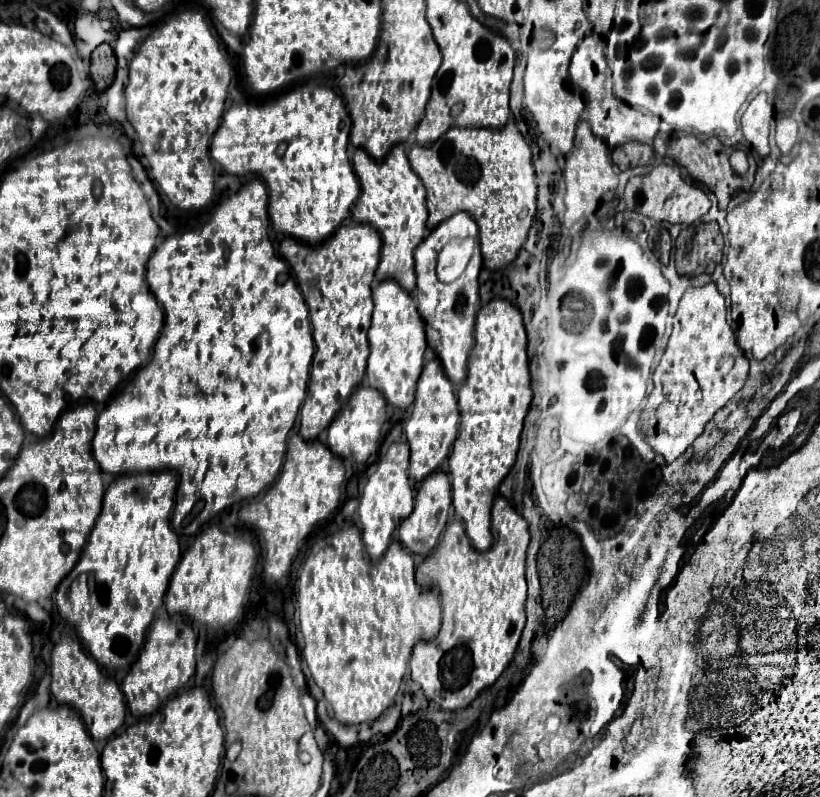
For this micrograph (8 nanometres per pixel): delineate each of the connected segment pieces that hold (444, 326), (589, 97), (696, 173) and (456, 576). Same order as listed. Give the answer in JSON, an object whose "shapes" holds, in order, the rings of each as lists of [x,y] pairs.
{"shapes":[[[[458,211],[452,217],[448,217],[446,221],[442,221],[440,225],[436,225],[428,237],[424,237],[424,241],[416,247],[414,251],[414,261],[416,261],[416,275],[418,275],[418,283],[416,283],[416,301],[420,307],[420,313],[426,321],[426,337],[428,337],[428,345],[436,351],[436,357],[442,361],[446,375],[460,383],[466,379],[466,369],[468,369],[468,355],[470,349],[474,345],[474,321],[476,321],[476,313],[480,309],[480,295],[478,295],[478,273],[482,269],[482,255],[480,251],[474,251],[474,255],[468,261],[466,271],[452,283],[442,283],[436,277],[436,259],[438,253],[442,251],[442,247],[452,241],[452,239],[466,239],[466,237],[478,237],[478,227],[474,223],[474,219],[464,213]]],[[[596,33],[588,35],[578,45],[576,53],[572,55],[570,79],[580,89],[582,97],[586,101],[590,129],[594,131],[594,135],[602,137],[608,147],[620,145],[628,139],[652,143],[652,139],[660,127],[660,121],[652,121],[652,117],[656,117],[656,115],[648,115],[648,113],[642,113],[638,109],[632,109],[632,105],[624,105],[624,101],[620,101],[620,97],[616,97],[616,93],[612,91],[612,79],[608,73],[606,57],[604,57],[604,39],[596,37]]],[[[678,131],[670,137],[656,137],[654,139],[654,149],[660,153],[660,155],[668,155],[670,159],[674,159],[680,167],[684,167],[688,171],[688,175],[692,179],[696,179],[700,185],[704,185],[708,191],[716,193],[716,199],[718,199],[718,207],[720,209],[726,209],[730,197],[738,191],[738,189],[750,189],[752,183],[754,183],[754,173],[756,173],[756,159],[754,159],[754,153],[752,149],[746,149],[748,157],[750,157],[750,169],[746,175],[736,175],[728,163],[728,157],[734,149],[738,149],[740,145],[736,147],[726,147],[718,137],[710,137],[708,141],[700,141],[700,137],[692,135],[692,133],[684,133],[684,131]]],[[[496,495],[492,505],[492,535],[494,545],[480,553],[472,549],[464,525],[452,521],[440,545],[436,545],[436,553],[430,553],[416,567],[418,585],[440,589],[442,627],[434,639],[414,645],[410,671],[426,697],[448,711],[470,705],[484,687],[500,677],[516,651],[526,623],[524,559],[530,541],[528,523],[502,495]]]]}

